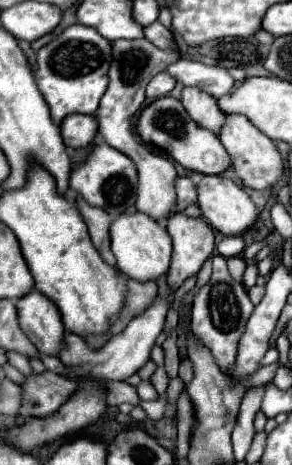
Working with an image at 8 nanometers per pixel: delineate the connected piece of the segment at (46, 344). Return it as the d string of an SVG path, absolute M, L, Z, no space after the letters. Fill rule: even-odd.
M36 289L18 299L18 323L40 353L58 357L64 349L64 325L58 307L40 297Z

